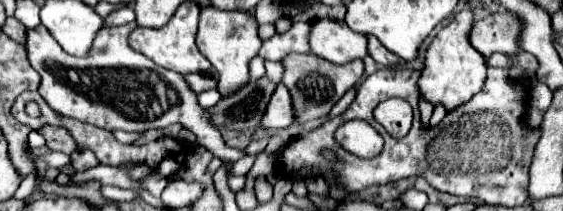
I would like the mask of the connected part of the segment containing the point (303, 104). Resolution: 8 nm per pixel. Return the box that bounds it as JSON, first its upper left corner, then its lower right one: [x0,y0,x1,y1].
[282,53,364,123]

